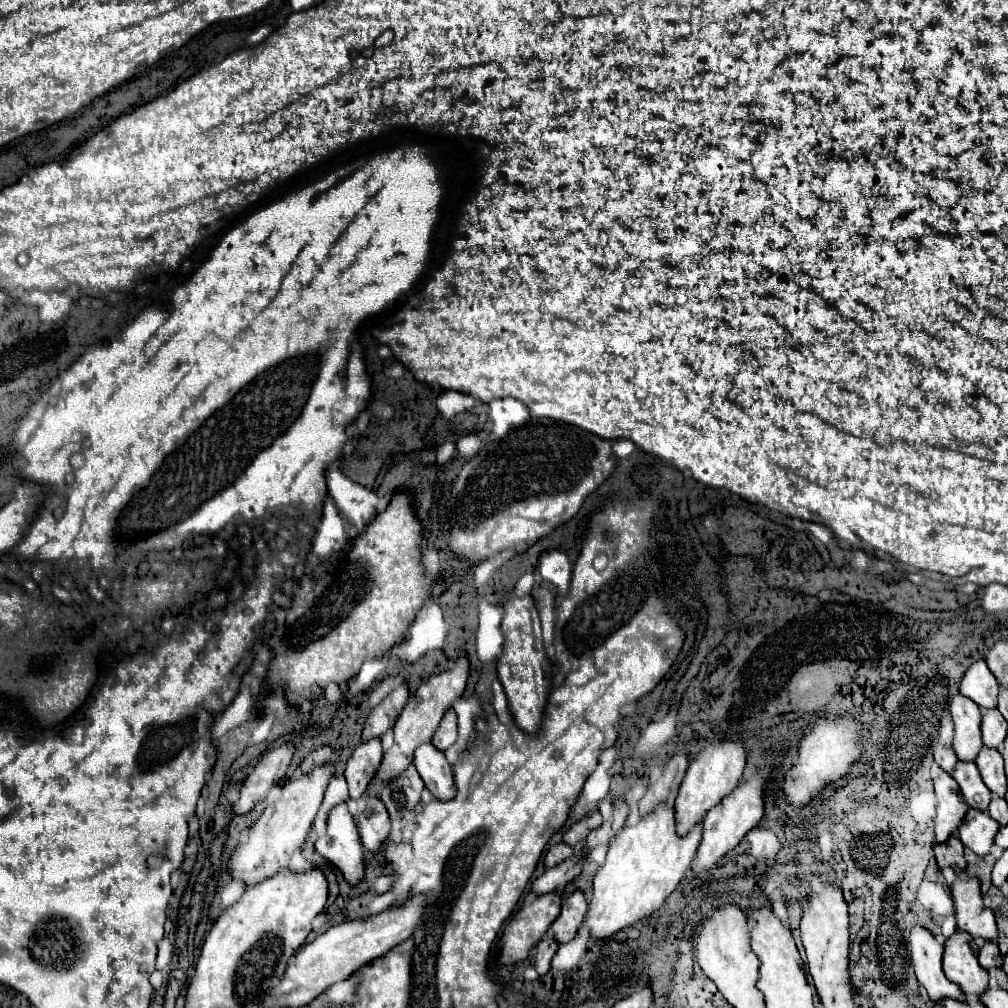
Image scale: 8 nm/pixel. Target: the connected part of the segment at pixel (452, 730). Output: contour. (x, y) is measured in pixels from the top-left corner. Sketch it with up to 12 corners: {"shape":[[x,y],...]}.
{"shape":[[447,709],[433,735],[435,747],[445,751],[457,741],[457,715]]}

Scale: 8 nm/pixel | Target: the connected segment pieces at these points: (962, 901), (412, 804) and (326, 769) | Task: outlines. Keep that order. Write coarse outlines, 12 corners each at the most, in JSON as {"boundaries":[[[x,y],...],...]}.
{"boundaries":[[[977,877],[951,885],[957,925],[971,937],[995,939]],[[415,765],[389,783],[379,799],[391,817],[417,807],[425,785]],[[335,761],[281,787],[281,799],[235,849],[229,873],[247,885],[301,849]]]}

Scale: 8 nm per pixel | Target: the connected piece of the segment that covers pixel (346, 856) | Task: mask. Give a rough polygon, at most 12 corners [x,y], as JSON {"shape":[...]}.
{"shape":[[347,803],[327,815],[315,841],[355,885],[363,877],[363,845]]}

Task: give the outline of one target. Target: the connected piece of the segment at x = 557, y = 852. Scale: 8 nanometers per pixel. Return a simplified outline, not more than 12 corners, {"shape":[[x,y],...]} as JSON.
{"shape":[[563,841],[551,845],[545,867],[553,867],[573,855],[573,847]]}

